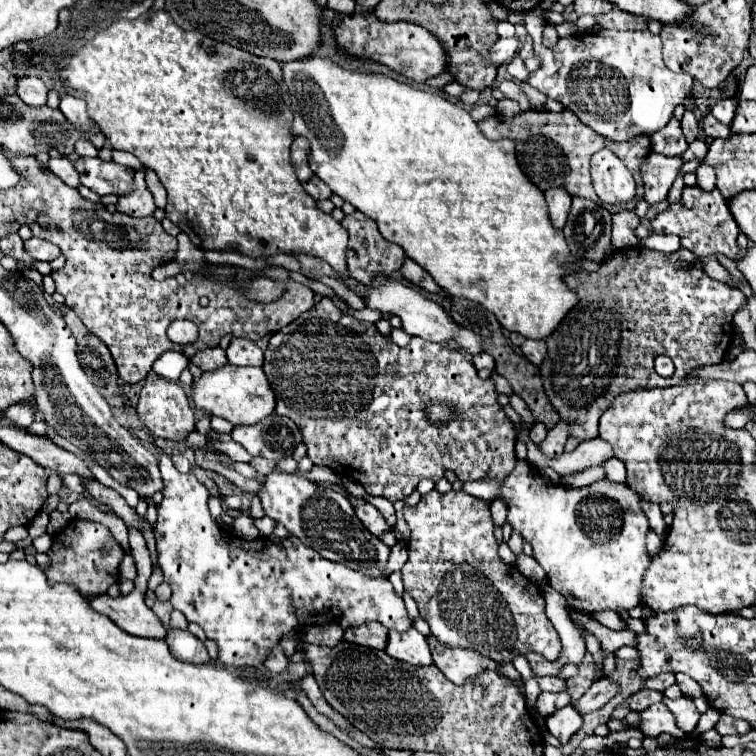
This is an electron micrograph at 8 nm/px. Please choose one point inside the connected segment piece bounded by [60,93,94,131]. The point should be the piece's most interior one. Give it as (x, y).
(74, 108)

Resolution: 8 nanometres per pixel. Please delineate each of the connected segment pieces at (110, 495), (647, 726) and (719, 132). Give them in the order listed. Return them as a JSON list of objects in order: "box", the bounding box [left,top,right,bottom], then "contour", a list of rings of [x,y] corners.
[{"box":[84,479,142,529],"contour":[[[84,479],[84,483],[86,483],[86,491],[88,491],[98,503],[108,505],[108,507],[110,507],[110,509],[112,509],[128,527],[140,529],[142,519],[134,513],[134,509],[130,509],[130,507],[126,505],[126,501],[124,501],[114,489],[104,487],[104,485],[98,483],[96,479]]]},{"box":[638,703,684,739],"contour":[[[654,703],[640,713],[638,729],[642,731],[644,737],[650,737],[650,739],[656,739],[662,733],[670,733],[676,739],[684,737],[684,731],[678,729],[674,715],[662,703]]]},{"box":[702,115,730,139],"contour":[[[706,115],[704,119],[702,119],[702,129],[704,129],[704,133],[706,135],[710,135],[710,137],[720,137],[720,139],[728,139],[728,135],[730,135],[730,127],[726,127],[726,125],[722,125],[720,121],[716,121],[714,119],[714,115]]]}]

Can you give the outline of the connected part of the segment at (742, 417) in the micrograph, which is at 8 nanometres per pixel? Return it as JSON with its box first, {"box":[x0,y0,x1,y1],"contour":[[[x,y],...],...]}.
{"box":[724,411,750,429],"contour":[[[730,411],[730,413],[724,417],[724,427],[742,429],[748,421],[750,421],[750,413],[748,413],[748,411]]]}

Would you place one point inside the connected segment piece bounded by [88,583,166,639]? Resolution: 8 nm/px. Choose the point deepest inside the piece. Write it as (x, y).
(135, 618)

